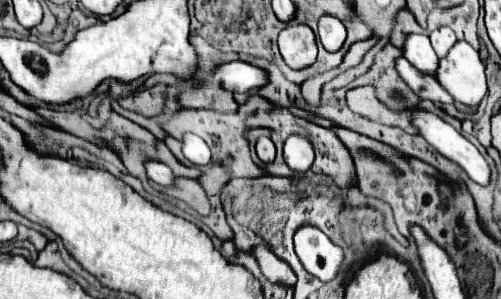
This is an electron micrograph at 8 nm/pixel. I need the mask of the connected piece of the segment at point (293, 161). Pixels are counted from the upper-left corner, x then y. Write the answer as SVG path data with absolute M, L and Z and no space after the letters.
M290 135L284 141L284 161L292 171L306 173L314 161L312 143L300 135Z

